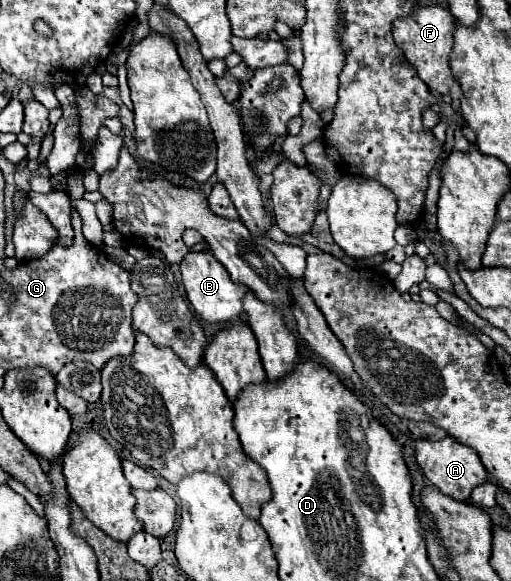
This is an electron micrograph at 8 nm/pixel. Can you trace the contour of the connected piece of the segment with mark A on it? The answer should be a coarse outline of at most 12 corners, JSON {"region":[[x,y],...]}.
{"region":[[417,439],[421,475],[467,501],[487,481],[479,455],[457,439]]}

